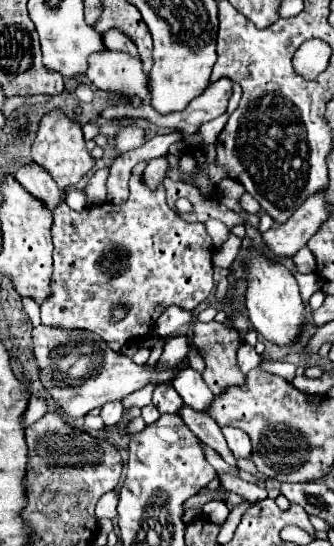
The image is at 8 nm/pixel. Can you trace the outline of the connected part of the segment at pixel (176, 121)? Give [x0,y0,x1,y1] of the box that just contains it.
[101,78,232,140]

